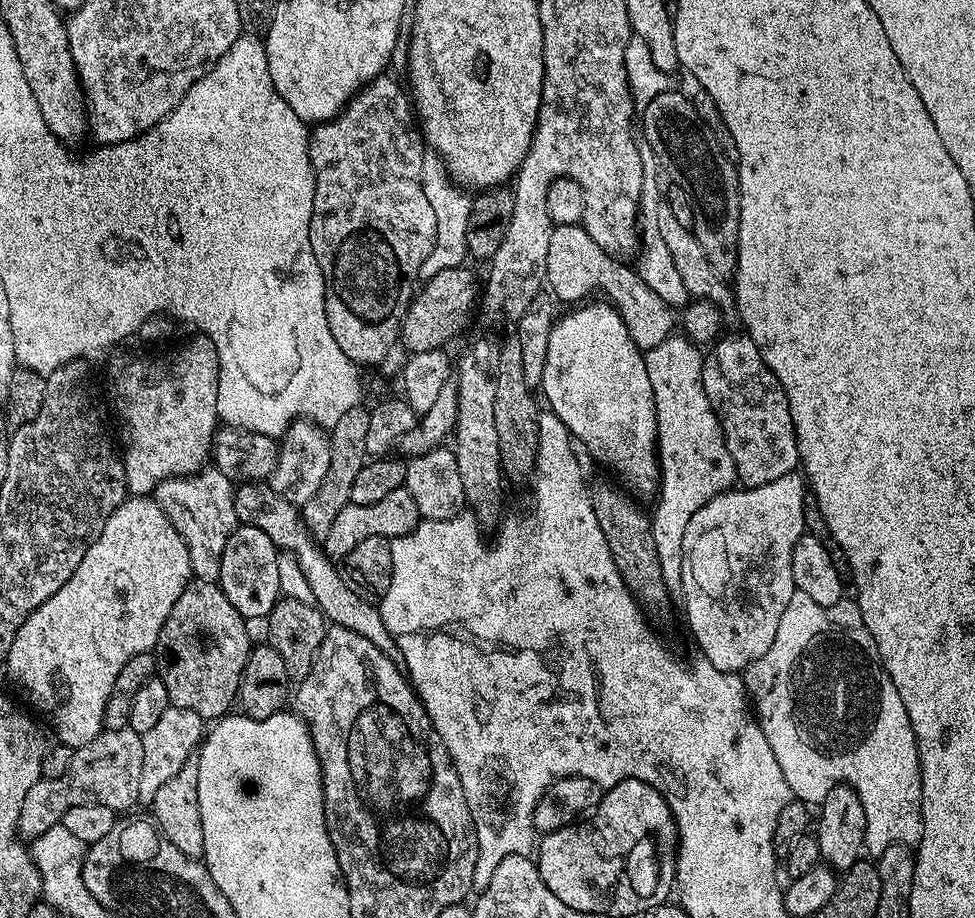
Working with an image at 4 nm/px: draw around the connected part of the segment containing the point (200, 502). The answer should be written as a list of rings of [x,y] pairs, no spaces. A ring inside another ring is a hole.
[[[208,466],[192,476],[175,476],[162,481],[155,490],[154,499],[186,542],[193,577],[219,581],[222,550],[226,550],[230,534],[238,527],[234,481],[226,478],[226,474],[219,472],[215,466]]]

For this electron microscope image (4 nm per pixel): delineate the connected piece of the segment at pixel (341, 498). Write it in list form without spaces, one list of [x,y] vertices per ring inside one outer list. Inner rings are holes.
[[[367,407],[351,408],[334,422],[330,429],[330,470],[326,470],[326,478],[322,478],[322,486],[318,486],[318,494],[310,498],[310,502],[302,505],[304,521],[314,539],[323,542],[326,534],[330,534],[332,524],[338,513],[350,502],[350,489],[354,486],[354,478],[358,478],[358,470],[369,459],[366,450],[366,434],[370,427],[370,411]]]

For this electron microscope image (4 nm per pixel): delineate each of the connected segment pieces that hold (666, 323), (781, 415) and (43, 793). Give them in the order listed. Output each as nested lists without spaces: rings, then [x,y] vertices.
[[[561,224],[553,227],[550,234],[550,246],[546,250],[546,284],[557,301],[579,301],[584,298],[579,296],[595,289],[604,292],[625,323],[630,338],[641,350],[647,350],[660,345],[673,333],[675,311],[647,286],[637,269],[624,264],[627,263],[602,250],[583,226]]]
[[[747,334],[721,335],[707,349],[702,366],[702,386],[716,411],[724,444],[743,487],[757,488],[797,471],[800,455],[790,406],[778,378],[766,366],[758,346]]]
[[[132,728],[122,730],[107,730],[100,733],[94,742],[75,749],[70,762],[70,770],[62,774],[62,778],[41,779],[34,786],[30,786],[30,794],[26,794],[26,802],[22,802],[22,814],[20,815],[20,827],[18,829],[21,837],[35,838],[46,834],[54,825],[61,823],[70,810],[70,806],[82,806],[83,804],[101,804],[110,806],[117,810],[135,805],[138,801],[138,781],[142,774],[142,742],[144,738],[139,736]]]

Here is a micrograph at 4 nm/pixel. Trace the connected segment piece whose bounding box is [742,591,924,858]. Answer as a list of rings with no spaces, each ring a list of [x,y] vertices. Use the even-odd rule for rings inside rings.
[[[795,592],[786,602],[786,610],[782,610],[782,619],[778,622],[778,634],[774,634],[774,642],[770,642],[770,650],[762,654],[744,669],[744,687],[748,689],[751,707],[759,723],[762,734],[766,734],[766,742],[770,742],[770,750],[774,750],[774,758],[778,758],[778,766],[782,766],[782,778],[786,778],[786,786],[790,786],[793,797],[803,800],[809,806],[819,805],[835,784],[849,784],[858,794],[862,802],[862,810],[866,810],[866,834],[864,847],[873,857],[879,858],[886,846],[908,844],[915,841],[924,828],[920,813],[922,798],[922,778],[920,777],[920,755],[916,745],[916,735],[910,726],[910,714],[906,714],[906,706],[902,706],[902,698],[898,698],[898,690],[894,690],[894,682],[890,682],[890,674],[886,674],[882,658],[878,654],[878,646],[874,638],[870,638],[870,630],[866,630],[866,622],[862,622],[860,607],[854,602],[841,602],[822,607],[810,594]]]

